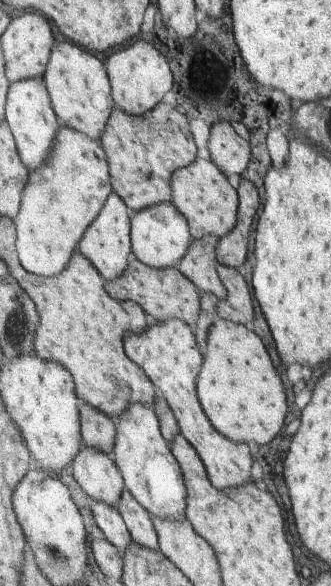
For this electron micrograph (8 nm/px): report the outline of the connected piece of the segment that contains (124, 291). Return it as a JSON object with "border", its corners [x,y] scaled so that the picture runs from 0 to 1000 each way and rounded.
{"border":[[[396,433],[396,449],[384,462],[360,476],[320,481],[320,493],[341,510],[420,517],[444,538],[474,546],[474,551],[492,551],[505,544],[553,544],[565,555],[589,558],[610,534],[607,497],[541,457],[456,456],[408,440],[405,433]]]}

